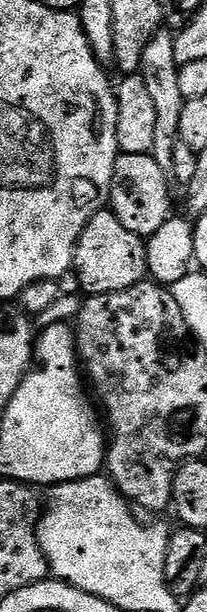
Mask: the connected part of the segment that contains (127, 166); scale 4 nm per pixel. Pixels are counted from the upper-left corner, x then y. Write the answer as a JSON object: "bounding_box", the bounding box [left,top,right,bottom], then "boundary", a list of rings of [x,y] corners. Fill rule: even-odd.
{"bounding_box":[109,154,172,237],"boundary":[[[119,154],[110,186],[109,210],[132,233],[149,237],[160,229],[160,225],[167,223],[172,218],[170,211],[171,176],[154,160],[153,154],[124,155]]]}

